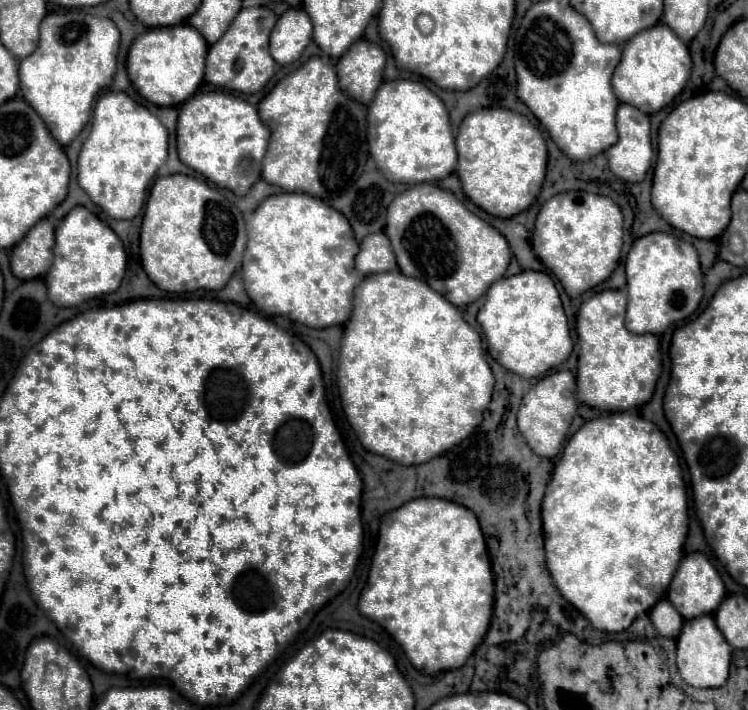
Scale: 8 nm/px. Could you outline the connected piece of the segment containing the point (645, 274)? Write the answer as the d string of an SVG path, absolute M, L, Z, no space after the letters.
M651 232L633 242L633 248L627 256L627 316L625 328L633 334L663 334L671 324L689 318L703 296L703 272L695 248L671 234Z

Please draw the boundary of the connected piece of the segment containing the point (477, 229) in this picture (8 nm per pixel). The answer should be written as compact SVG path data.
M415 184L397 194L387 208L385 234L401 272L427 282L455 306L479 300L505 274L511 260L505 236L469 212L449 190L435 184Z

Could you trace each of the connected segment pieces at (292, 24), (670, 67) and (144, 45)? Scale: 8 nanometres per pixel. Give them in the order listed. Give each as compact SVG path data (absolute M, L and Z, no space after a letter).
M291 8L279 16L271 38L269 54L277 64L291 64L301 58L303 48L311 42L311 20L305 10Z
M655 24L631 40L623 48L623 58L613 74L613 92L619 102L631 104L645 114L659 112L683 90L691 72L691 56L685 42L681 42L667 24Z
M189 24L151 28L139 34L127 54L127 74L137 92L157 106L179 106L195 94L203 80L207 42Z

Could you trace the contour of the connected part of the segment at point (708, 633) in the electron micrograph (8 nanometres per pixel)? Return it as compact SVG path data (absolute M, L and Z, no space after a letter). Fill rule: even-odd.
M711 614L697 616L692 620L687 620L683 624L683 632L677 638L677 668L681 678L695 686L695 688L719 688L725 684L727 674L729 674L729 662L731 662L731 646L727 644L727 640L723 640L723 634L719 632L719 628L715 628L715 618Z

